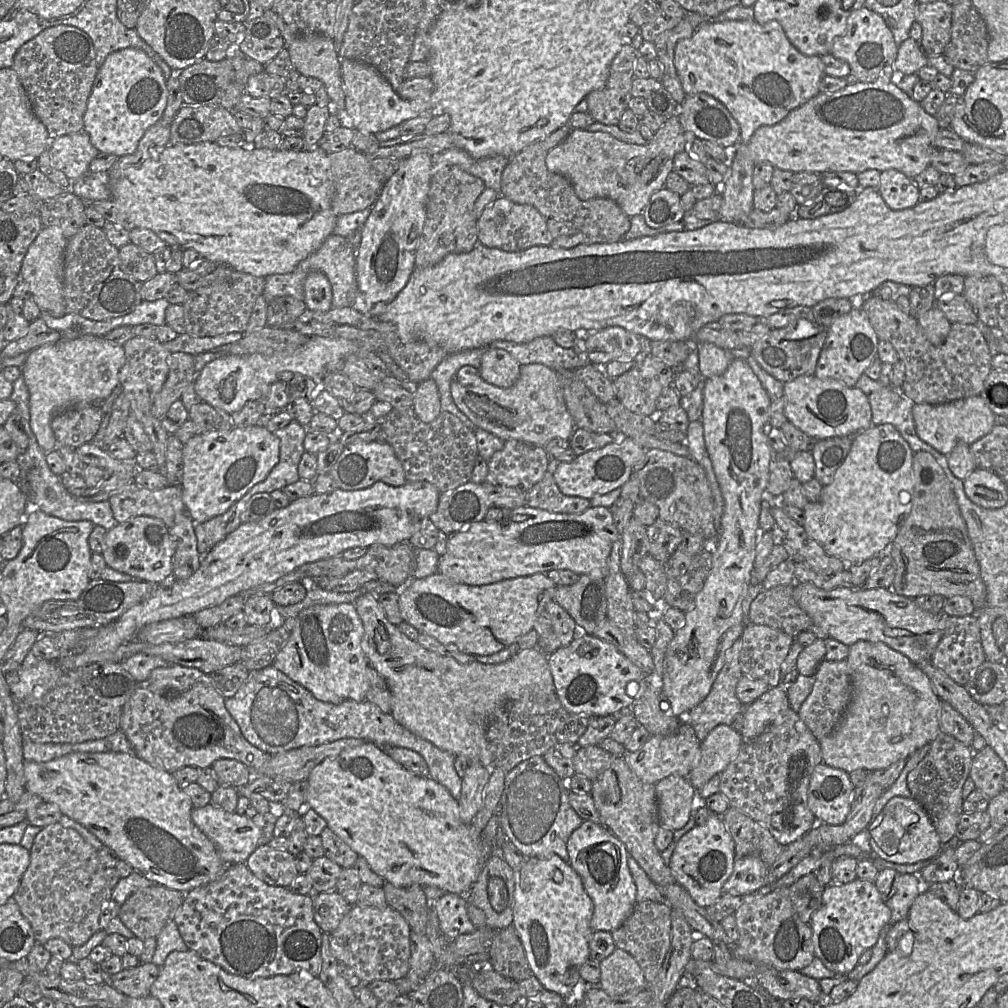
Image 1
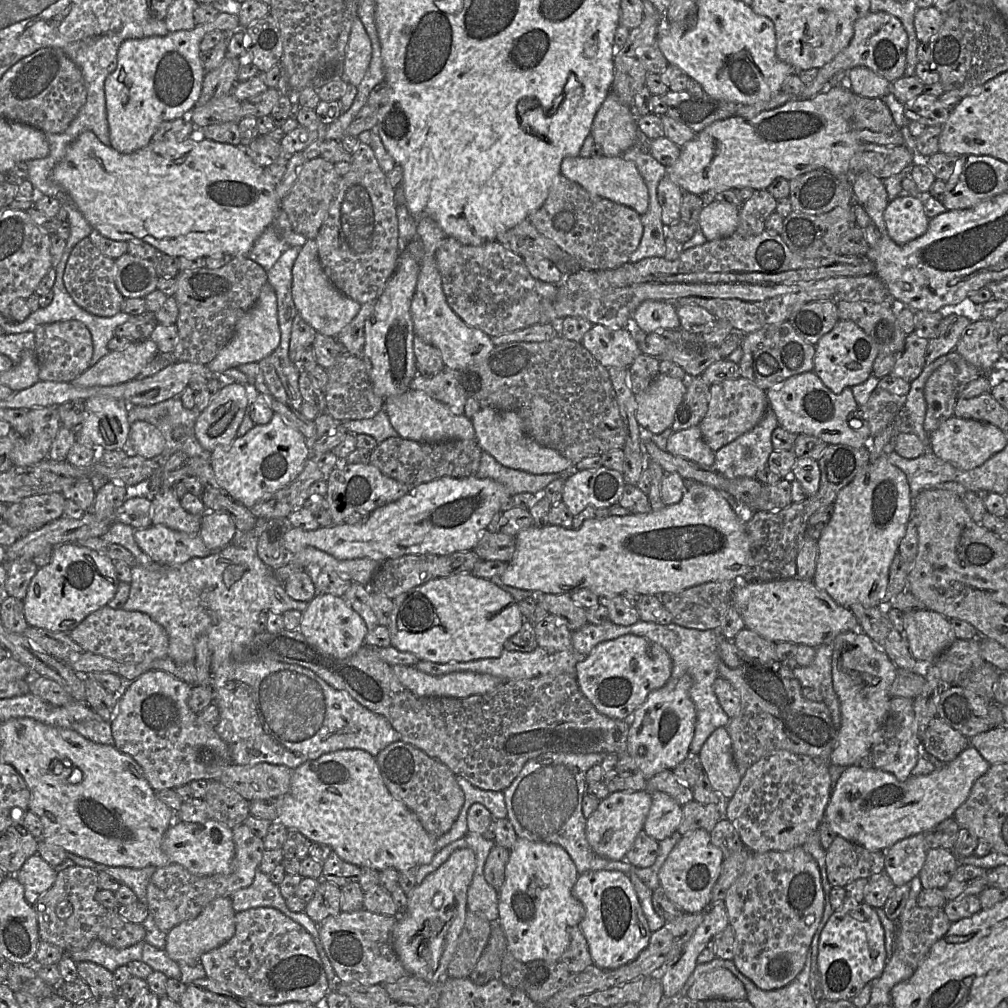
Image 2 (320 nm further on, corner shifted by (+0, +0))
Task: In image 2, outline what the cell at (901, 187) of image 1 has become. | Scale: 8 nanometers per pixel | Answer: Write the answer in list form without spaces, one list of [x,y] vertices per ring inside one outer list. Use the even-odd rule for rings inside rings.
[[[902,193],[888,203],[884,221],[891,239],[904,245],[925,234],[930,219],[925,214],[924,199],[921,196]]]

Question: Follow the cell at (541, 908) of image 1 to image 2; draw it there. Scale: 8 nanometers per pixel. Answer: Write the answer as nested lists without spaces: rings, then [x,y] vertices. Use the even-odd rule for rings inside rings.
[[[517,838],[510,849],[498,904],[498,923],[504,931],[507,950],[517,960],[560,960],[570,943],[570,929],[584,917],[584,907],[573,894],[578,876],[573,860],[561,846]]]

